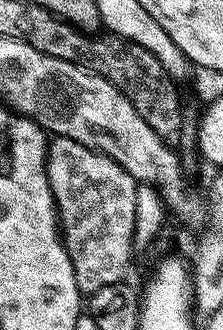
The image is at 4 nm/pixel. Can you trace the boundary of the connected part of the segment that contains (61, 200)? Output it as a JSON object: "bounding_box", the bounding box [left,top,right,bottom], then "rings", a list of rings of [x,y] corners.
{"bounding_box":[48,136,138,295],"rings":[[[53,136],[48,143],[48,178],[52,187],[52,194],[56,199],[56,209],[62,228],[64,245],[68,248],[68,254],[72,259],[72,266],[78,279],[78,287],[81,294],[91,295],[97,293],[102,287],[110,287],[114,283],[124,281],[127,278],[128,268],[132,265],[132,251],[137,248],[135,243],[135,213],[136,213],[136,195],[138,183],[123,169],[114,159],[110,159],[106,154],[99,153],[96,149],[86,147],[82,143],[74,143],[74,139]]]}

